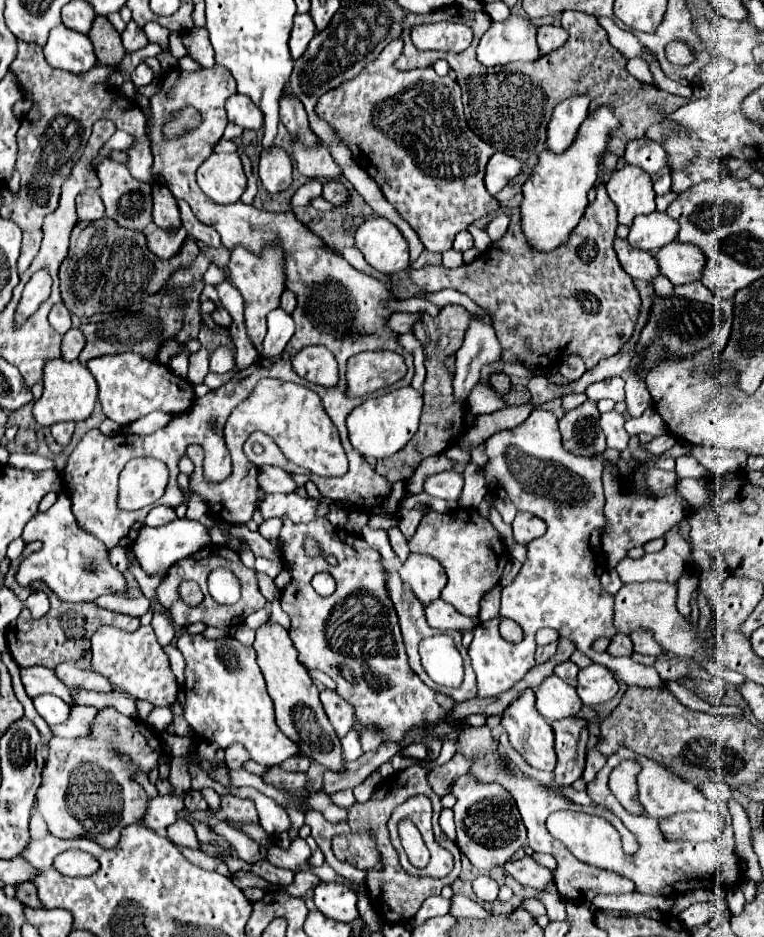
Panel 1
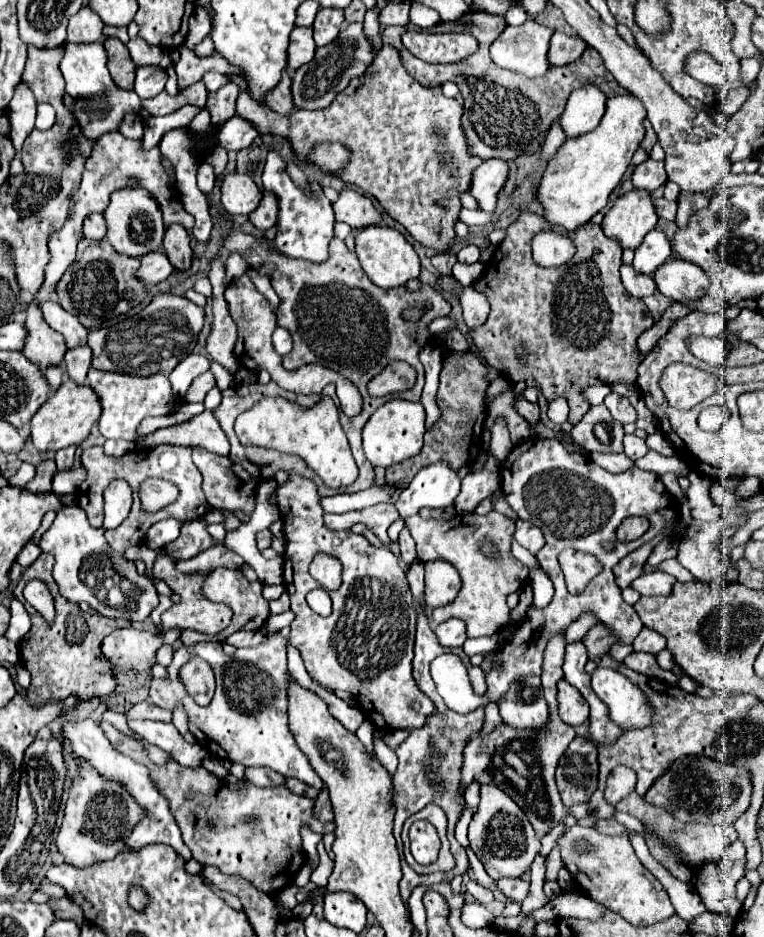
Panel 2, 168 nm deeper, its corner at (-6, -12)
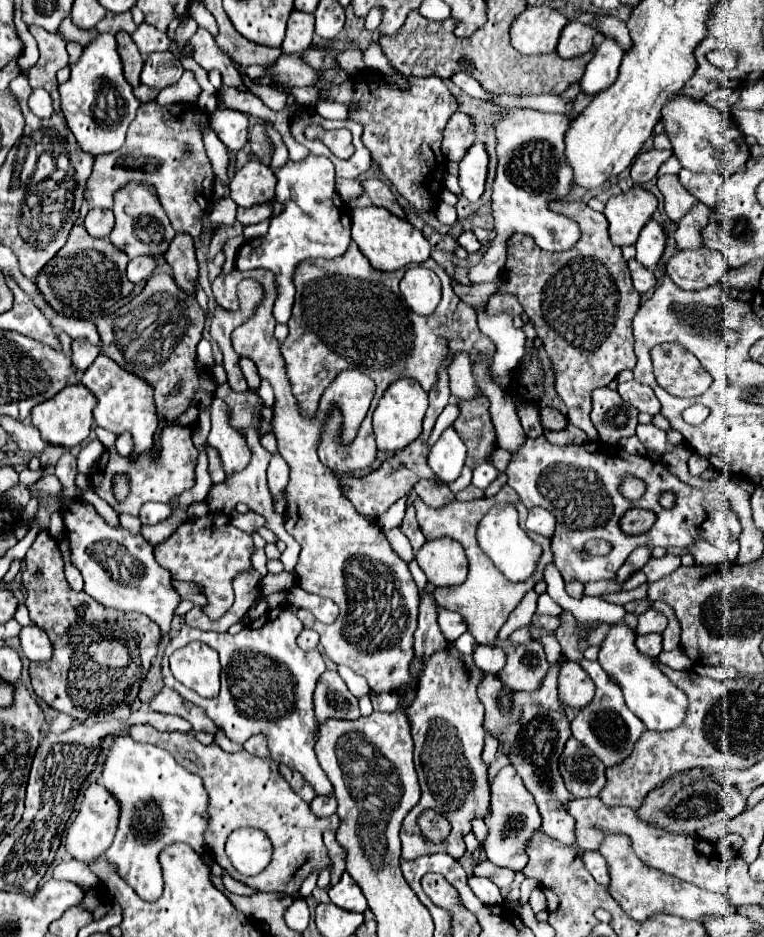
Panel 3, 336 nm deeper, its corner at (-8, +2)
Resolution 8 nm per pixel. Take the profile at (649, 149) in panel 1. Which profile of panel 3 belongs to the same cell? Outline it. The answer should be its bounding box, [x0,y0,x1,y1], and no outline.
[631,149,673,185]

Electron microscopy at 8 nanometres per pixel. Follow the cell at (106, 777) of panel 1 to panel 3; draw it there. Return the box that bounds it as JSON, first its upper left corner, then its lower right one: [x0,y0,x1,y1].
[65,783,119,865]

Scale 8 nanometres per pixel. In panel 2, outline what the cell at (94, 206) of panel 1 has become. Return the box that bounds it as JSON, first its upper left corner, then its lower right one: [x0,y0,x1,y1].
[83,213,105,241]

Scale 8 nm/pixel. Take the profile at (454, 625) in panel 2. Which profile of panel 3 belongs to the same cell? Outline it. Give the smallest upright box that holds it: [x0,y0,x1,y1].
[439,609,467,641]

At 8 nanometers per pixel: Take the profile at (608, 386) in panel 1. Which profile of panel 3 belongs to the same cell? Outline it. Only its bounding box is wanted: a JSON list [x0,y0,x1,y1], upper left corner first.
[617,381,661,415]

